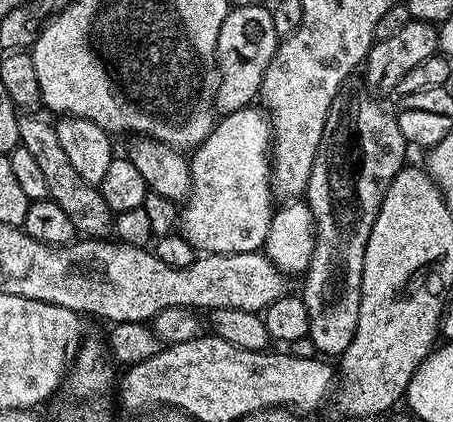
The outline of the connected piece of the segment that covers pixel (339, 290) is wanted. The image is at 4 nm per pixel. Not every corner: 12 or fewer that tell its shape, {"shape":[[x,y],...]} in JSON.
{"shape":[[348,81],[307,182],[309,336],[357,329],[365,245],[409,144]]}

